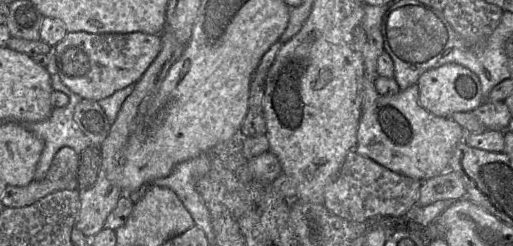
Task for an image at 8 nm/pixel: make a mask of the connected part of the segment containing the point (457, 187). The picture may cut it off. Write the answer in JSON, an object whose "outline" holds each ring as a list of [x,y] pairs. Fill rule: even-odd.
{"outline":[[[450,168],[445,173],[422,182],[417,203],[421,206],[438,201],[458,201],[466,198],[467,195],[462,177]]]}

